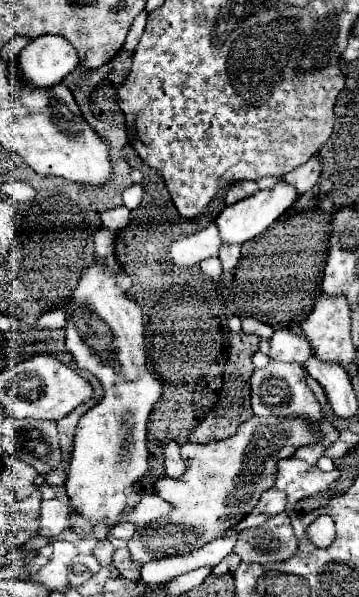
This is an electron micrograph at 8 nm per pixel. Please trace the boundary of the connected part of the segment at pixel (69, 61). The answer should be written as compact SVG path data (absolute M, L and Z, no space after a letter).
M38 36L18 56L22 82L36 88L48 88L62 82L78 64L78 54L68 40L60 36Z

